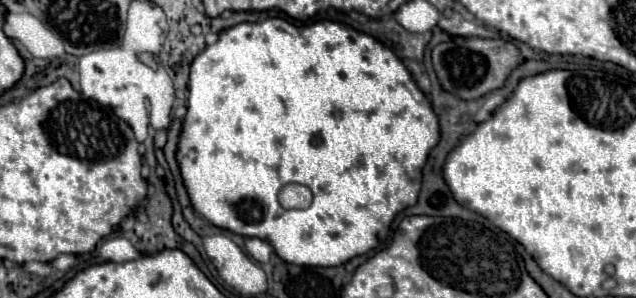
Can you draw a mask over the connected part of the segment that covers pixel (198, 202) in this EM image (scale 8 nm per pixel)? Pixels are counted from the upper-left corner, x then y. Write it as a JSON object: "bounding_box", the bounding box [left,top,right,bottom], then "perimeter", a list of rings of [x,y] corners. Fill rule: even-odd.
{"bounding_box":[175,17,439,267],"perimeter":[[[275,17],[261,23],[239,23],[235,27],[223,29],[219,33],[219,39],[213,45],[207,45],[193,59],[187,89],[189,89],[187,113],[181,125],[175,159],[179,163],[181,177],[195,213],[199,213],[203,219],[207,219],[211,225],[219,229],[227,229],[243,237],[259,237],[263,241],[269,241],[283,261],[295,265],[337,267],[357,255],[375,249],[381,241],[385,241],[393,217],[399,211],[417,203],[417,195],[421,189],[421,167],[425,165],[429,151],[439,143],[439,119],[431,109],[429,99],[415,85],[407,67],[393,55],[391,49],[381,45],[371,35],[359,33],[347,25],[333,21],[293,25],[285,19]],[[289,183],[301,183],[311,189],[313,203],[307,209],[287,211],[279,205],[277,193],[283,185]]]}

